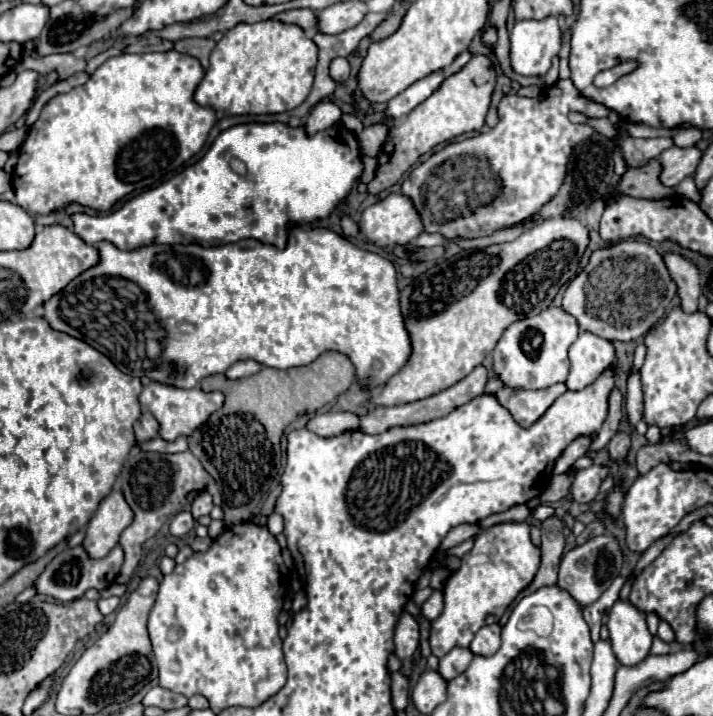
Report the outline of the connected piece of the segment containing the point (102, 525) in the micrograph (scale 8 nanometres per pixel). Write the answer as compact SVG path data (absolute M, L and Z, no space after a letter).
M111 492L101 500L95 516L89 520L85 530L83 548L89 558L105 558L119 542L121 532L131 524L133 512L125 504L121 492Z

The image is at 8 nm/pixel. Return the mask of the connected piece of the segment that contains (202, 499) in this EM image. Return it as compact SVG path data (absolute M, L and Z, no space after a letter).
M201 492L201 494L195 498L193 506L191 506L191 514L193 514L193 518L197 520L199 516L203 516L203 514L209 514L209 512L211 512L211 508L213 508L211 496L209 496L207 492Z

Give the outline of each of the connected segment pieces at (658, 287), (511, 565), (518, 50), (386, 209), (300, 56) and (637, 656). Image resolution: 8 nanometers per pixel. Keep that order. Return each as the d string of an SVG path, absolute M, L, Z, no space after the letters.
M625 240L591 254L587 268L571 280L563 296L563 310L575 316L577 324L591 334L611 342L629 342L647 334L673 298L675 284L655 248L645 242Z
M503 522L503 524L495 524L487 530L481 530L481 534L477 534L477 538L475 538L473 550L469 550L461 558L461 568L449 576L449 580L443 588L445 608L443 608L441 616L431 622L431 638L429 638L431 652L437 658L443 658L451 648L457 648L457 646L467 648L471 644L475 632L485 626L487 614L503 616L505 610L509 608L509 604L517 598L517 594L533 582L539 564L541 564L541 550L531 542L527 522Z
M555 16L545 20L519 20L509 34L511 38L511 66L523 76L545 76L551 68L551 60L561 50L561 30Z
M389 194L377 204L365 208L361 216L361 234L377 248L407 244L423 232L411 200L401 194Z
M277 20L237 24L213 48L209 70L195 90L199 106L223 110L225 116L279 114L297 108L311 92L317 46L301 28Z
M617 600L609 610L607 628L613 652L623 666L637 666L649 656L653 636L647 630L645 614L633 604Z

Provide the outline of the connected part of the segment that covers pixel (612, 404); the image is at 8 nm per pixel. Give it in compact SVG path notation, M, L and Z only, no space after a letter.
M613 388L611 396L609 396L609 414L607 420L603 422L601 430L597 432L597 438L591 444L591 452L599 452L603 448L609 446L611 438L621 430L621 420L623 420L623 394L619 392L619 388Z

